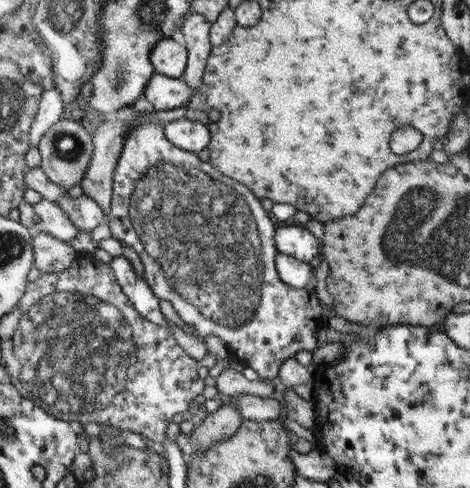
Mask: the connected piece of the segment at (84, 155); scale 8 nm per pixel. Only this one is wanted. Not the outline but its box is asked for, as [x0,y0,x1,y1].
[37,119,93,191]

